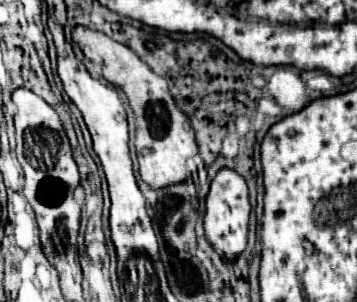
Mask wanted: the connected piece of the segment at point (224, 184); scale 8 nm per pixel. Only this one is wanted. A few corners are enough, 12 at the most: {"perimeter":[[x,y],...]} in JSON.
{"perimeter":[[221,169],[207,195],[205,237],[235,261],[245,249],[245,179]]}

